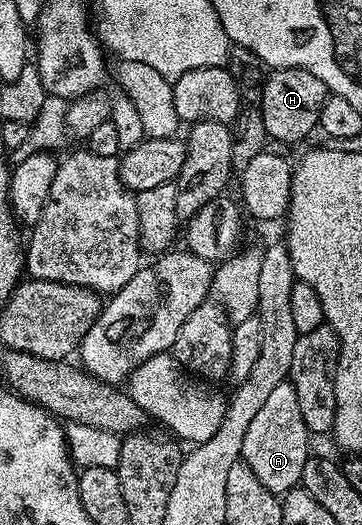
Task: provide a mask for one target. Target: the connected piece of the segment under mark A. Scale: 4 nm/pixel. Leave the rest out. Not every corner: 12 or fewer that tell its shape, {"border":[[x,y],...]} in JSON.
{"border":[[292,383],[271,389],[240,462],[273,495],[300,484],[311,436]]}

